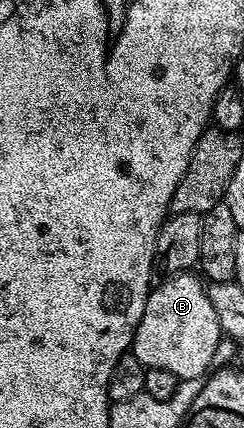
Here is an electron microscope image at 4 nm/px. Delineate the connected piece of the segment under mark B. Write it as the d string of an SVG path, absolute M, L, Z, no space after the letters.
M177 272L166 278L169 278L166 282L158 281L150 289L131 353L147 368L167 368L167 372L175 372L178 380L204 379L214 365L213 357L223 340L219 316L215 316L215 308L211 308L206 283L196 273Z

